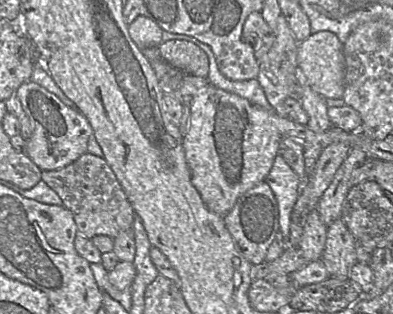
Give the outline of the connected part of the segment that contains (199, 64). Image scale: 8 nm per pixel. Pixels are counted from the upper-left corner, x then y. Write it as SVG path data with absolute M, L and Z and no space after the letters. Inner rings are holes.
M169 40L158 45L161 57L171 66L197 77L207 77L208 58L196 45Z

